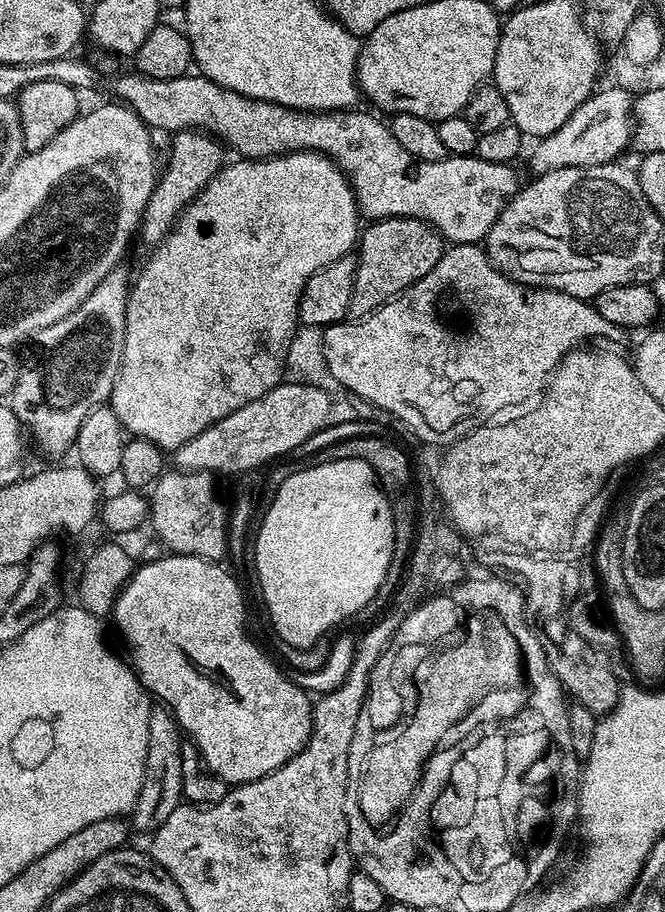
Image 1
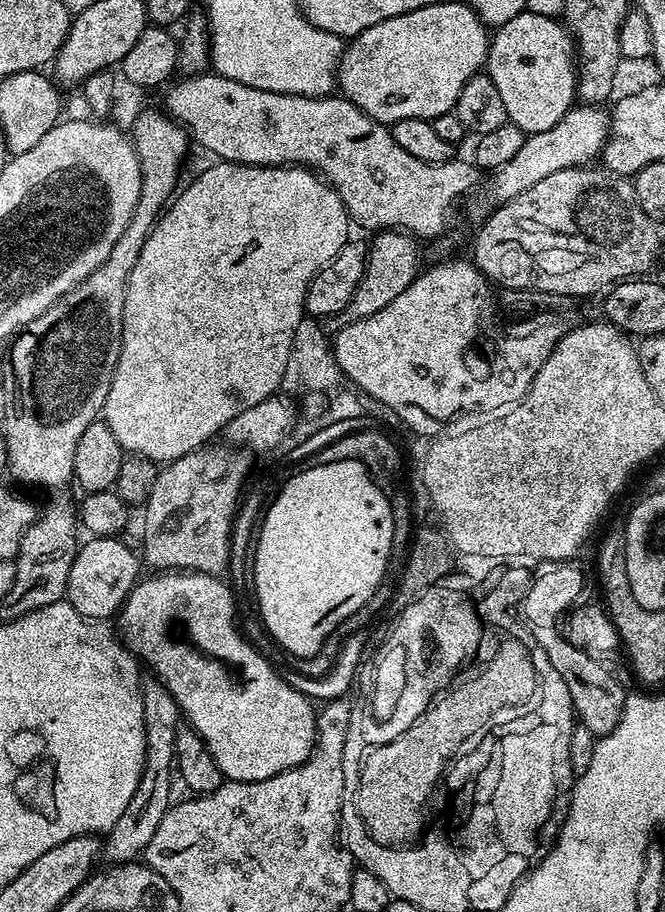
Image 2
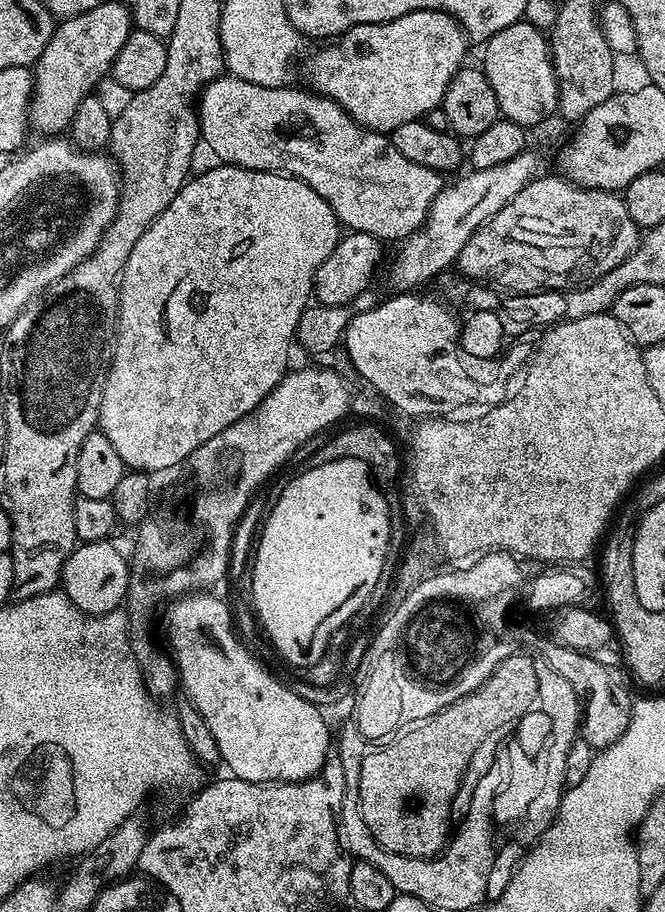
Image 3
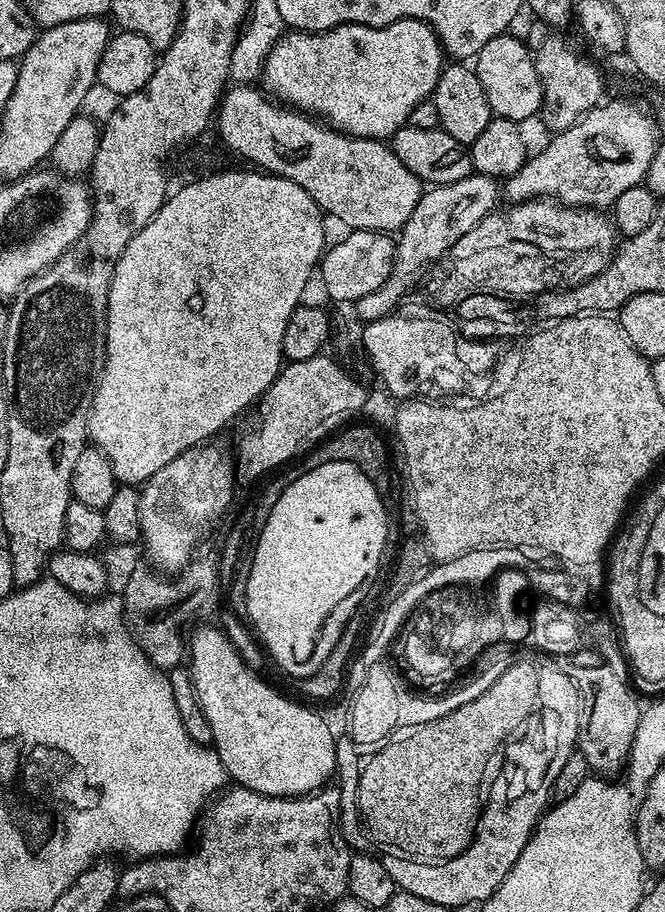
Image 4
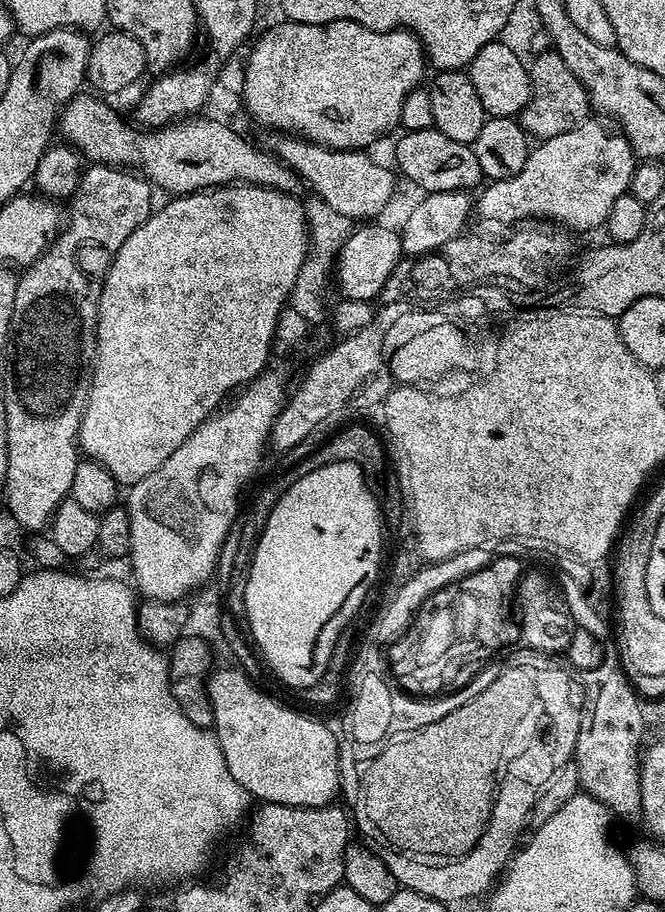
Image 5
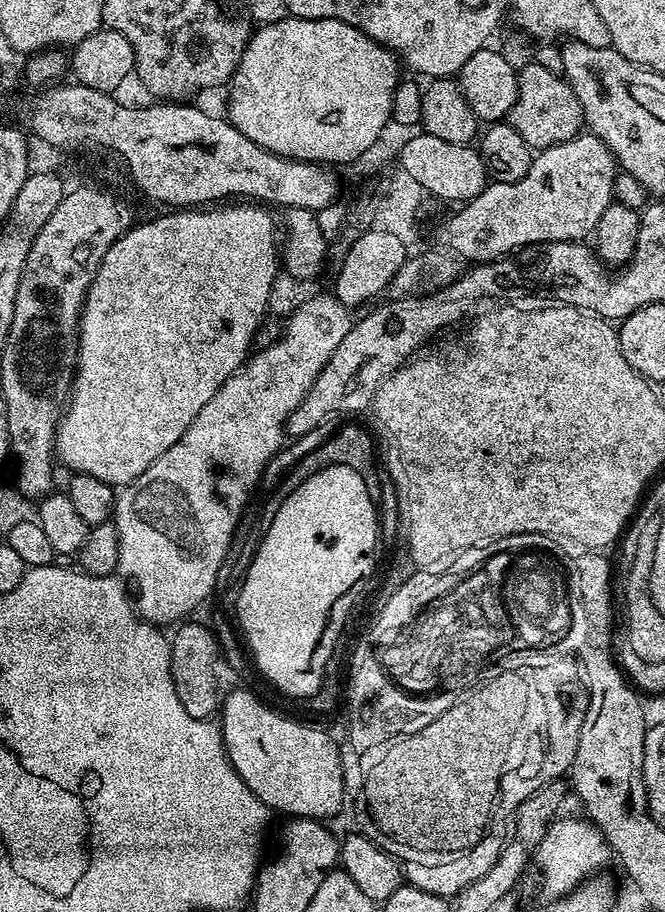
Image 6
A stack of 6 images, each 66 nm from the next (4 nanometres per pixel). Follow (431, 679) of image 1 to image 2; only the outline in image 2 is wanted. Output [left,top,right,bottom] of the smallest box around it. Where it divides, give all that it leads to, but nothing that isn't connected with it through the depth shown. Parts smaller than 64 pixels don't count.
[356,644,533,841]

